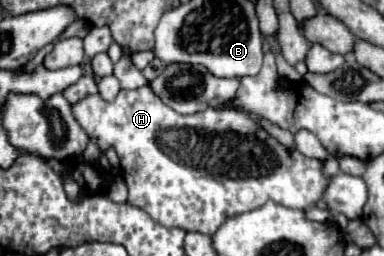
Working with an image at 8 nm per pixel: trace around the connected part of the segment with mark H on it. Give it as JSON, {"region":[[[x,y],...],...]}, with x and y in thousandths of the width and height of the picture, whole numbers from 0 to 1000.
{"region":[[[370,336],[370,344],[354,344],[354,352],[313,352],[313,367],[302,375],[297,398],[271,398],[255,367],[245,375],[224,375],[219,391],[208,391],[203,406],[188,414],[188,438],[198,453],[198,469],[208,477],[208,492],[224,508],[224,523],[234,539],[250,539],[260,578],[276,586],[281,570],[292,570],[313,617],[313,656],[318,656],[318,680],[323,680],[323,703],[328,703],[328,727],[333,727],[333,789],[344,805],[359,805],[370,813],[375,828],[385,828],[406,867],[417,867],[422,883],[438,883],[438,891],[474,891],[484,906],[521,906],[521,914],[557,914],[568,898],[568,883],[594,852],[594,844],[609,844],[609,836],[625,836],[625,828],[641,828],[641,820],[661,820],[682,797],[693,797],[698,781],[714,781],[719,797],[734,797],[745,813],[786,813],[786,820],[802,820],[813,813],[833,773],[839,773],[839,750],[854,719],[854,695],[839,688],[833,656],[839,656],[839,633],[833,625],[813,625],[813,617],[797,617],[786,609],[776,586],[745,586],[724,563],[719,539],[708,539],[688,500],[677,500],[677,484],[667,484],[656,461],[646,461],[641,445],[609,430],[609,422],[542,422],[531,438],[516,438],[516,445],[500,445],[500,453],[474,453],[464,438],[453,438],[448,422],[438,422],[411,375],[401,375],[401,359],[391,352],[391,336]]]}

